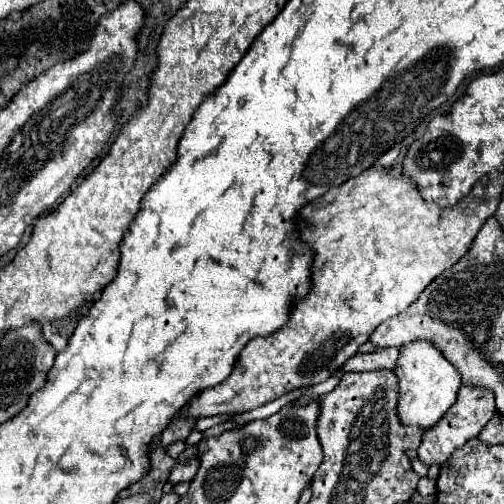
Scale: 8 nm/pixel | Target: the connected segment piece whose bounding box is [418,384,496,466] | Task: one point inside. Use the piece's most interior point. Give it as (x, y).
(475, 406)

